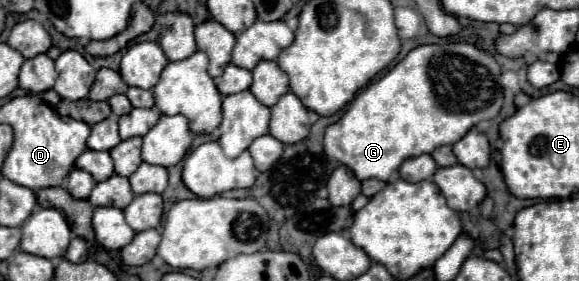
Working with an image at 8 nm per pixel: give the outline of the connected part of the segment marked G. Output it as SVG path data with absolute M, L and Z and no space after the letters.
M419 45L409 51L409 55L399 61L391 71L387 71L381 79L365 87L349 103L343 117L325 129L323 151L331 161L347 165L359 181L389 181L389 177L399 169L405 159L431 153L435 147L441 145L453 145L479 121L493 119L503 105L503 93L497 83L499 75L501 67L497 65L497 61L475 45Z

